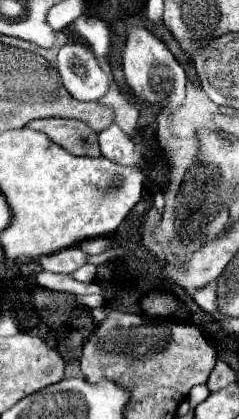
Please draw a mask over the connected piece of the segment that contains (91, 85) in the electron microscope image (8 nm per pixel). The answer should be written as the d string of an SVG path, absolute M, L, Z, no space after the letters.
M84 43L60 47L58 71L64 87L78 101L98 101L108 91L108 77L100 69L92 49Z

